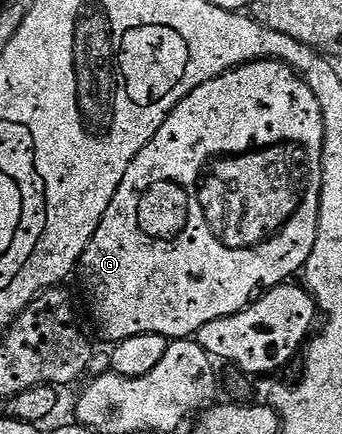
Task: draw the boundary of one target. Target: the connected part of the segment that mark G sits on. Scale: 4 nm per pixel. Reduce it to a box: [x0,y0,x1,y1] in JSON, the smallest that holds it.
[80,59,324,345]

